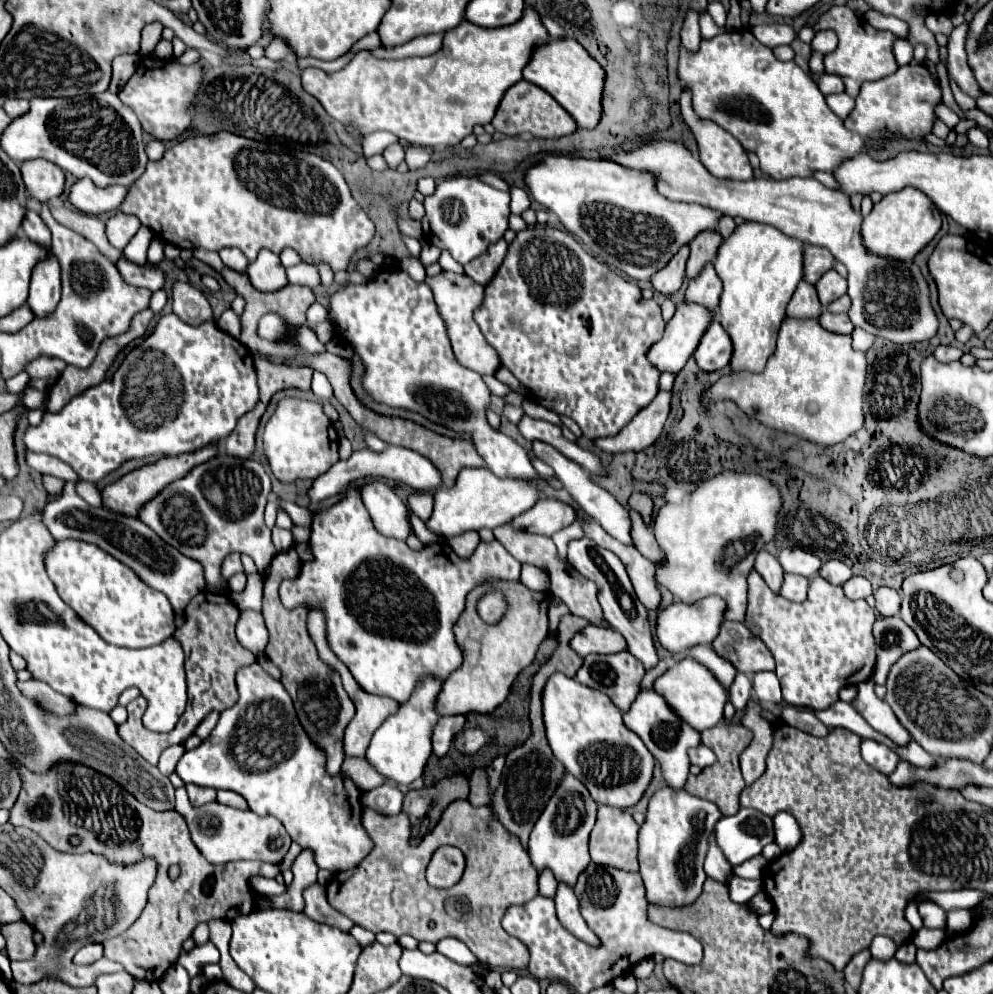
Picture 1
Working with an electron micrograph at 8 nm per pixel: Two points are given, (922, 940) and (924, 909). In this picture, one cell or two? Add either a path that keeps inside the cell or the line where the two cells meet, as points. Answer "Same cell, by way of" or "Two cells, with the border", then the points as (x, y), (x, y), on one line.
Two cells, with the border (924, 927), (930, 929), (945, 929)

